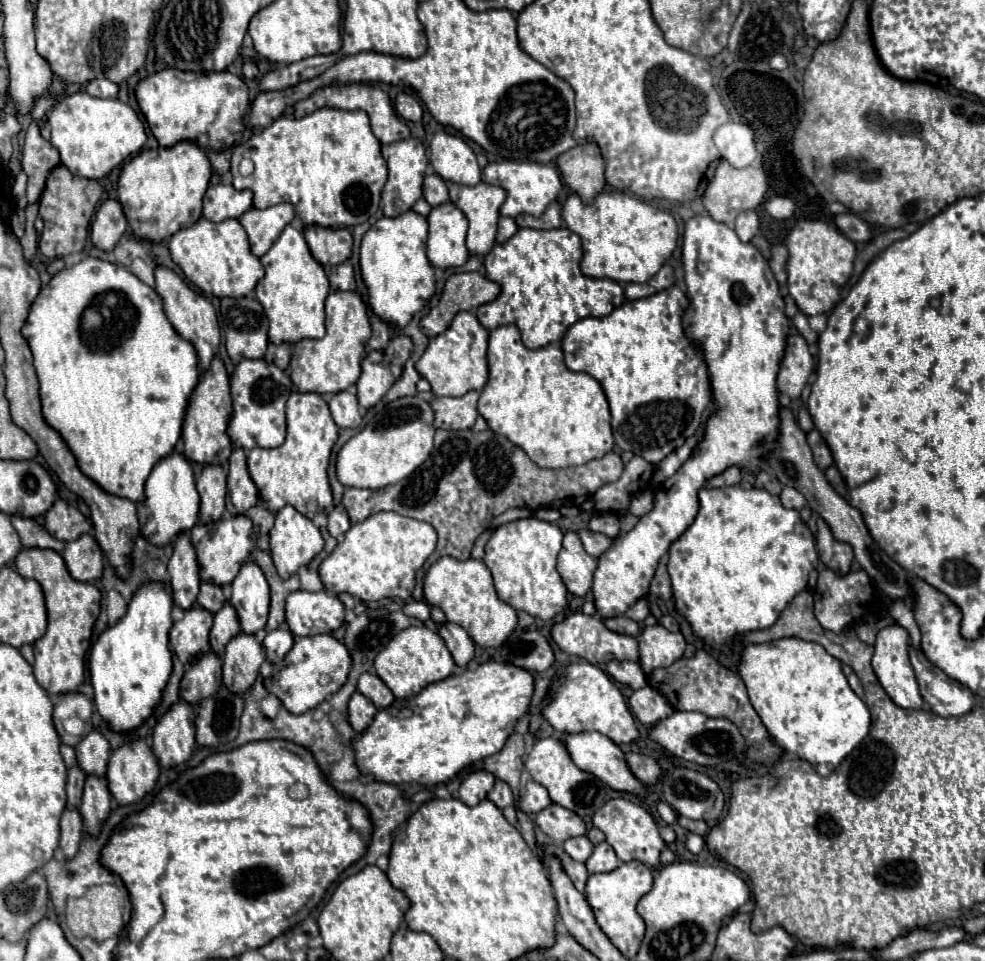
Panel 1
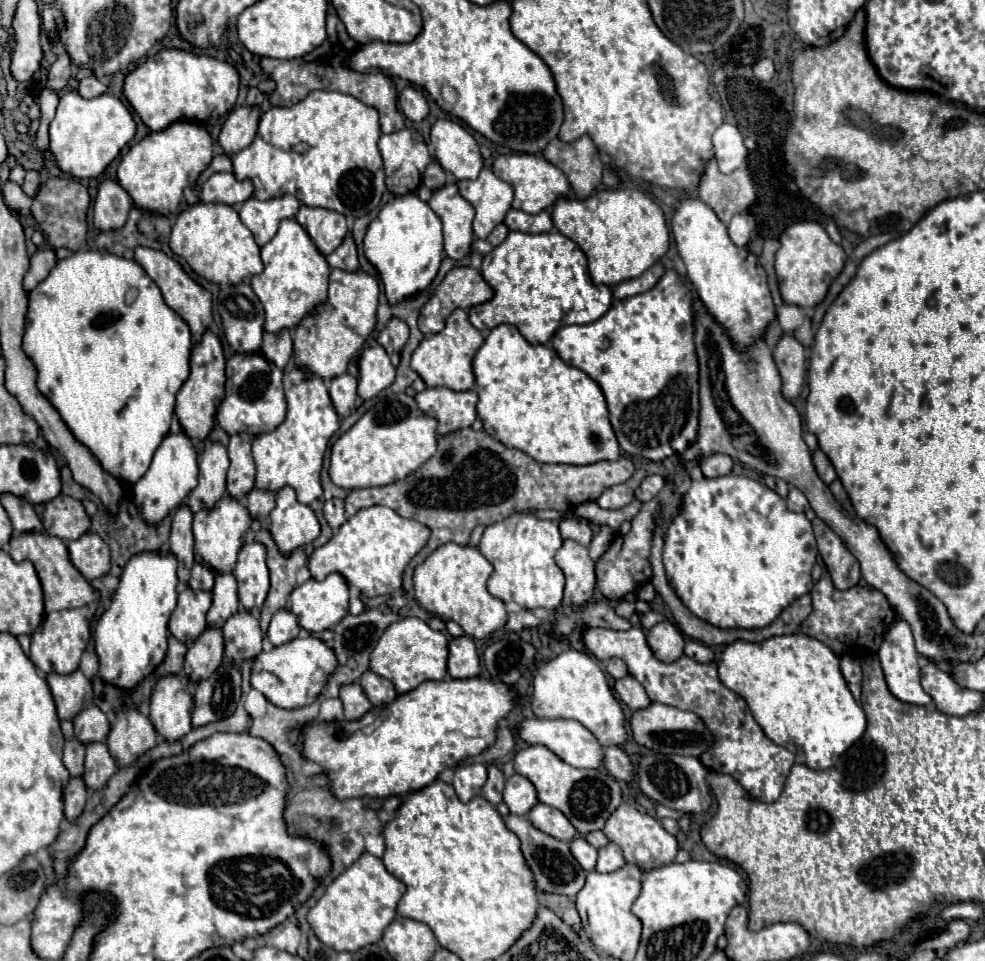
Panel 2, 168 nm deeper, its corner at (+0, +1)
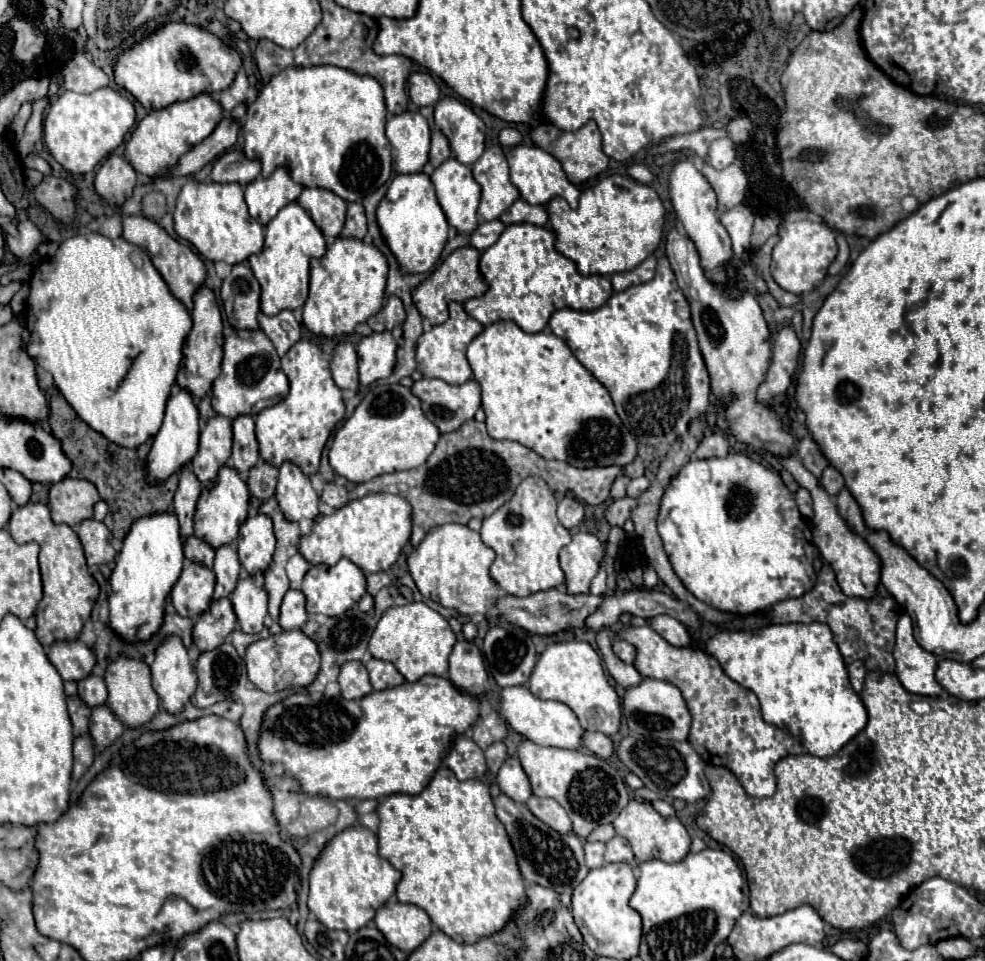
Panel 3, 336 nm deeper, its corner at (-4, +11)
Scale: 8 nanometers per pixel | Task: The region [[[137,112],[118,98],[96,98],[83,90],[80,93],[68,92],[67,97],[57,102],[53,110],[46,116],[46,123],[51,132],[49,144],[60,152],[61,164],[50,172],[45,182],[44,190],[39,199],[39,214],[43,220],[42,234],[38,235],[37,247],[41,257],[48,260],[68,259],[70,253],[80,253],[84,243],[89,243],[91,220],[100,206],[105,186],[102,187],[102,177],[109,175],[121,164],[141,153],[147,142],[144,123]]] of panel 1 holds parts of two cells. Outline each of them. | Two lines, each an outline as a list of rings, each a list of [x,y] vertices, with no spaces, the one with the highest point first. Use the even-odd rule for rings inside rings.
[[[83,90],[80,93],[68,92],[67,97],[57,102],[53,110],[46,116],[46,123],[51,132],[49,144],[60,152],[61,165],[65,165],[69,171],[78,177],[90,180],[104,181],[121,164],[141,153],[147,142],[147,134],[144,131],[144,123],[137,112],[118,98],[96,98],[88,95]]]
[[[58,165],[50,172],[39,199],[39,214],[43,220],[42,234],[38,235],[37,247],[41,257],[48,260],[68,259],[70,253],[80,253],[84,243],[89,243],[91,220],[100,206],[105,186],[102,181],[73,175],[65,165]]]

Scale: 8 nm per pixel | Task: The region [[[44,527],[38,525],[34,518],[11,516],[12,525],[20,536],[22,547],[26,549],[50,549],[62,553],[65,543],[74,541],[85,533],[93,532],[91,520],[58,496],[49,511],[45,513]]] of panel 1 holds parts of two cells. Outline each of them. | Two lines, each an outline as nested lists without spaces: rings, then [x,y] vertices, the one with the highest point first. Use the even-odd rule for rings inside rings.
[[[58,496],[50,510],[45,513],[45,518],[46,531],[64,544],[93,532],[91,520],[75,504],[70,507],[66,501],[62,501],[62,496]]]
[[[11,516],[12,525],[20,536],[22,547],[26,549],[50,549],[62,553],[65,544],[62,541],[52,537],[45,527],[38,525],[34,518],[22,518],[20,516]]]

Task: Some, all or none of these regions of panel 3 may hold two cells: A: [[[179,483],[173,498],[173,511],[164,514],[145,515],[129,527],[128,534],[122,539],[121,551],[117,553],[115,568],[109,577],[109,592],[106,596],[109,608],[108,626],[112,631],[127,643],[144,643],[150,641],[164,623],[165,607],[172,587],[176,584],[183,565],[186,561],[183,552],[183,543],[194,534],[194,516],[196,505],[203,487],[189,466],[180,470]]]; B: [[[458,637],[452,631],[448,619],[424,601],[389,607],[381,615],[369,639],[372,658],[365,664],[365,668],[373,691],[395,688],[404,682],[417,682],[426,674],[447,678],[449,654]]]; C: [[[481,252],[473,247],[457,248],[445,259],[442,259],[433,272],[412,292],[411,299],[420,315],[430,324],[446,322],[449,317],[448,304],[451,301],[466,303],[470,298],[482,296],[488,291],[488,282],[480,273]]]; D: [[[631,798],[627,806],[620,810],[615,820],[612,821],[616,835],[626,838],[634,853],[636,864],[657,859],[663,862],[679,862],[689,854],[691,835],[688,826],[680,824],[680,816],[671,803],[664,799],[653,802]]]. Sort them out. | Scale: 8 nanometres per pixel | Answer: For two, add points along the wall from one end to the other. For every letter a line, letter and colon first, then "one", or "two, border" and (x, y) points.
A: two, border (172, 511), (177, 519), (179, 536), (183, 542)
B: two, border (372, 657), (389, 661), (406, 681)
C: one
D: two, border (651, 802), (651, 805), (664, 817), (678, 816)

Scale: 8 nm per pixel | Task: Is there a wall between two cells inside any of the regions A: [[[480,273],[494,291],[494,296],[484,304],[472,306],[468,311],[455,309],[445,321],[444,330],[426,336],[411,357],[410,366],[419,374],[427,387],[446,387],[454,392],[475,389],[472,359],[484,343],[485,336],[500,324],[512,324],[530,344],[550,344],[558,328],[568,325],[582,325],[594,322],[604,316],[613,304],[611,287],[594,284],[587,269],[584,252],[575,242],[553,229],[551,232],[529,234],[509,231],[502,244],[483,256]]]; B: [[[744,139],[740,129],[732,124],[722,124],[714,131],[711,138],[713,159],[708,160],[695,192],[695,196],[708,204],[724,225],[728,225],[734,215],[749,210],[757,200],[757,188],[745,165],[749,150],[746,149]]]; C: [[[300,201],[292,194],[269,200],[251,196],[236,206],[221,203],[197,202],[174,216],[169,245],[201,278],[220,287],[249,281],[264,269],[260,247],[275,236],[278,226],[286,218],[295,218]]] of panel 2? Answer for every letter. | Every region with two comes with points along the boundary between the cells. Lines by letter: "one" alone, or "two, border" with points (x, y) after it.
A: two, border (467, 311), (469, 321), (484, 336)
B: two, border (713, 159), (716, 166), (723, 173), (728, 173), (745, 165)
C: two, border (237, 207), (239, 220), (252, 234), (253, 240), (259, 247)

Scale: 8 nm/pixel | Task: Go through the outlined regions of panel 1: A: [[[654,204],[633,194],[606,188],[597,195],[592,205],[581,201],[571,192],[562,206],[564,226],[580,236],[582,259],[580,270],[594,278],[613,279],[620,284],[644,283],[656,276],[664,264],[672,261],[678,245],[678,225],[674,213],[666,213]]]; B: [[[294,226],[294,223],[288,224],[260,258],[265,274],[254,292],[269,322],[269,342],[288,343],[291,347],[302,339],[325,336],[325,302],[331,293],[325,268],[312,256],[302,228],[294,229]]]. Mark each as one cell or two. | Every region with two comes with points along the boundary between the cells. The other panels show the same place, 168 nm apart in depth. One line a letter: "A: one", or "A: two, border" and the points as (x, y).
A: one
B: one

